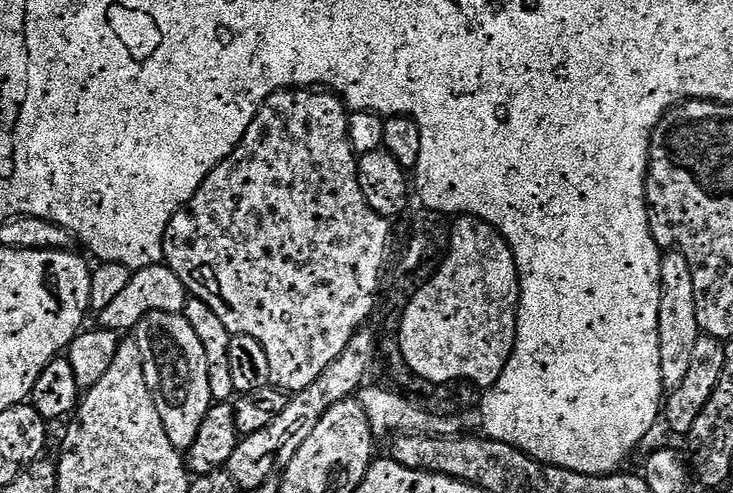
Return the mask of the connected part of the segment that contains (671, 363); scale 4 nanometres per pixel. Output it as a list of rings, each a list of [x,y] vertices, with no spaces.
[[[679,251],[667,253],[661,261],[661,280],[665,288],[665,309],[659,312],[660,369],[665,391],[682,384],[692,362],[692,352],[699,340],[698,308],[696,306],[696,277],[687,258]]]

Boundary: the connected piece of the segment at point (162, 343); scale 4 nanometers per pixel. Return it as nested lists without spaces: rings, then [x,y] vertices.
[[[150,310],[135,328],[134,337],[140,347],[140,361],[144,363],[144,387],[147,395],[152,395],[151,407],[158,418],[162,418],[166,438],[177,439],[178,434],[172,424],[189,424],[191,427],[186,436],[191,441],[197,437],[196,428],[202,426],[202,418],[206,418],[214,401],[210,394],[210,374],[202,338],[194,332],[188,317],[176,312]]]

